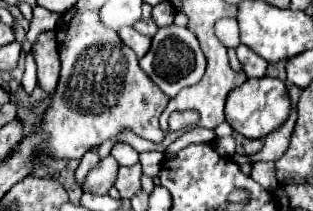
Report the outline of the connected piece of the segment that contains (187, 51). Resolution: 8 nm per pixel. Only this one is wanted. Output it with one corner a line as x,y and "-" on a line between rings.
170,25
170,27
158,29
158,33
152,37
152,47
140,59
140,67
168,97
176,97
180,89
194,85
202,79
206,69
206,59
198,45
198,39
186,27

